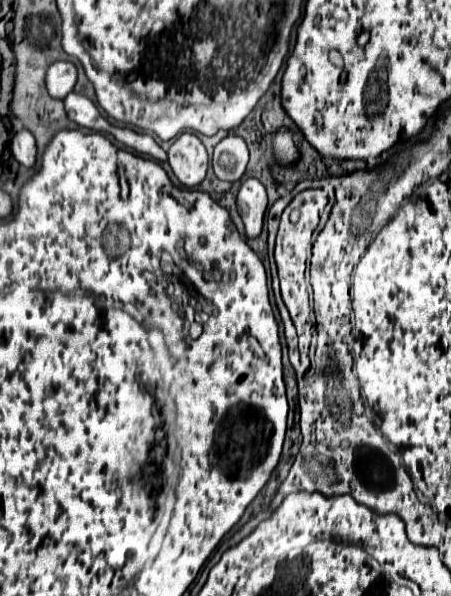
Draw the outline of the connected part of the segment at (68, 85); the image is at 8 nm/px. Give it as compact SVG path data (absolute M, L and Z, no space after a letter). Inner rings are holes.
M57 61L47 69L47 91L55 99L65 99L77 83L77 67L71 61Z

